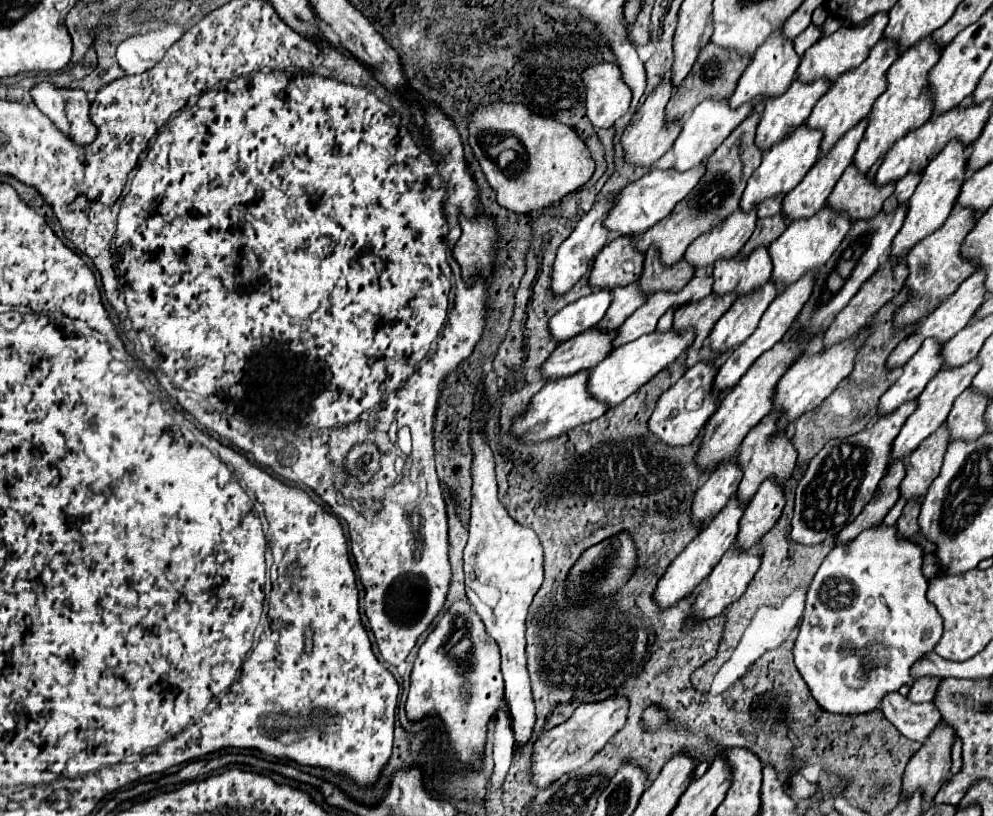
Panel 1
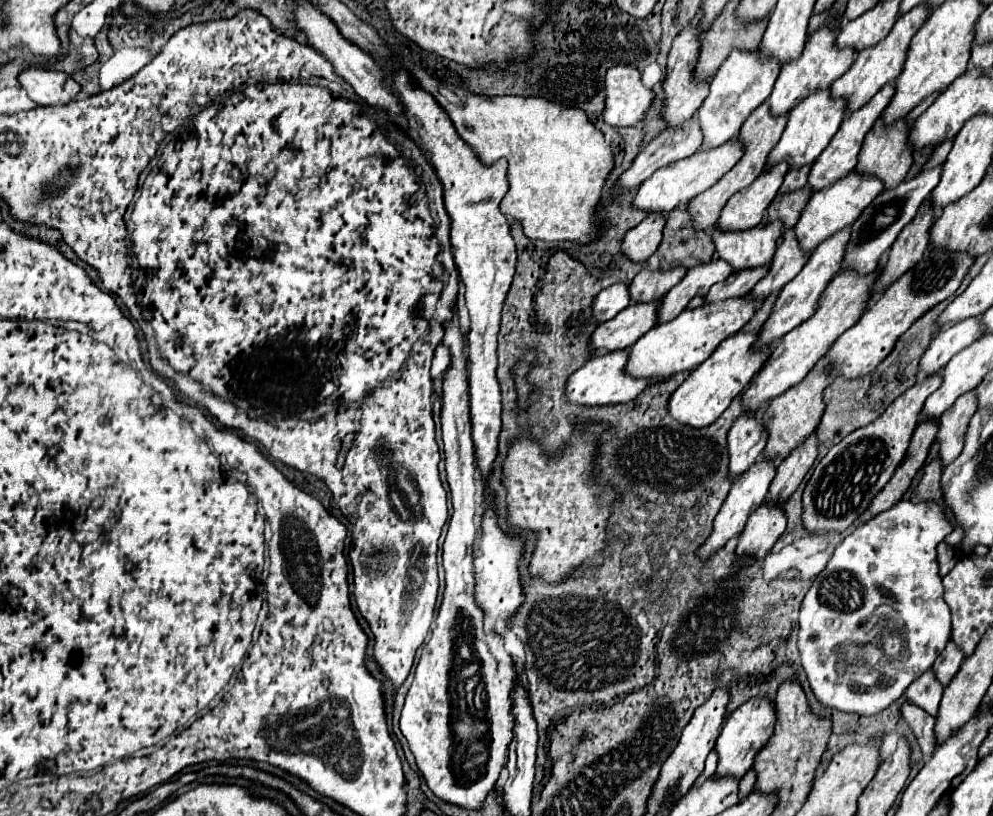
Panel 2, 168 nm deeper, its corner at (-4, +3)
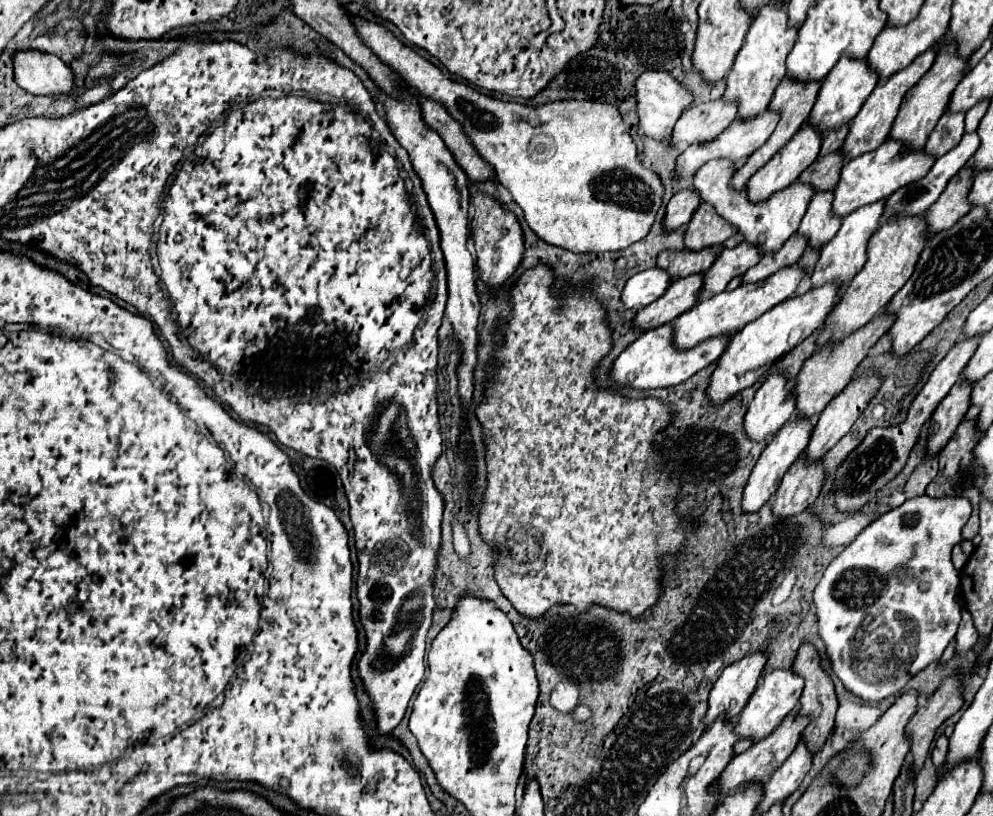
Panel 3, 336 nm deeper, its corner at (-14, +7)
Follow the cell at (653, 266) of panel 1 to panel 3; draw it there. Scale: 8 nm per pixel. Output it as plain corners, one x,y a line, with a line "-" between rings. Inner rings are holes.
702,203
686,227
684,243
686,249
700,251
704,247
722,245
734,233
736,229
732,229
732,225
728,225
728,221
724,221
716,209
712,209
712,205

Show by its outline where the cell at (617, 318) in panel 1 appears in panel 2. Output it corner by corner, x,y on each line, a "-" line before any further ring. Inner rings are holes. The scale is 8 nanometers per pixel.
674,267
670,271
642,269
628,287
630,299
632,299
632,303
658,301
658,297
664,297
668,293
668,289
674,287
684,275
686,275
686,269
682,269
682,267

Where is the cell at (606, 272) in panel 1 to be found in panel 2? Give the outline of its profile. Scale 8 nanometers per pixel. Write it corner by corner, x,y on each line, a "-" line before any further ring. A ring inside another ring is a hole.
650,213
640,225
630,229
622,239
622,253
634,263
644,263
652,257
662,241
662,227
666,219
660,213

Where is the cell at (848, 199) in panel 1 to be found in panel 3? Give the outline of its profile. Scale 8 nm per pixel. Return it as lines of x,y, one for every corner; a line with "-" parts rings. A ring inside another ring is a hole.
940,49
930,71
906,93
900,113
892,125
890,137
904,141
904,145
910,149
922,149
928,141
930,131
934,129
938,119
946,113
952,91
956,89
960,79
966,75
966,69
968,69
968,61
960,61
960,57
956,57
956,53
952,53
952,49

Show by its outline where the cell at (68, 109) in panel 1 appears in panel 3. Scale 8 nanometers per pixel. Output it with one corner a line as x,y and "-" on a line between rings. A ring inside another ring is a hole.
16,49
12,55
14,81
32,95
70,93
72,69
56,55
38,49

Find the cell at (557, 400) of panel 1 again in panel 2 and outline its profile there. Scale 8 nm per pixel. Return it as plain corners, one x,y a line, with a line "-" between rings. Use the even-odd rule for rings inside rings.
612,351
606,355
596,355
590,361
586,361
578,371
574,371
564,387
564,395
570,403
578,405
616,405
616,403
628,403
636,399
636,395
650,385
646,379
634,381
634,377
626,375
624,365
626,365
628,351

